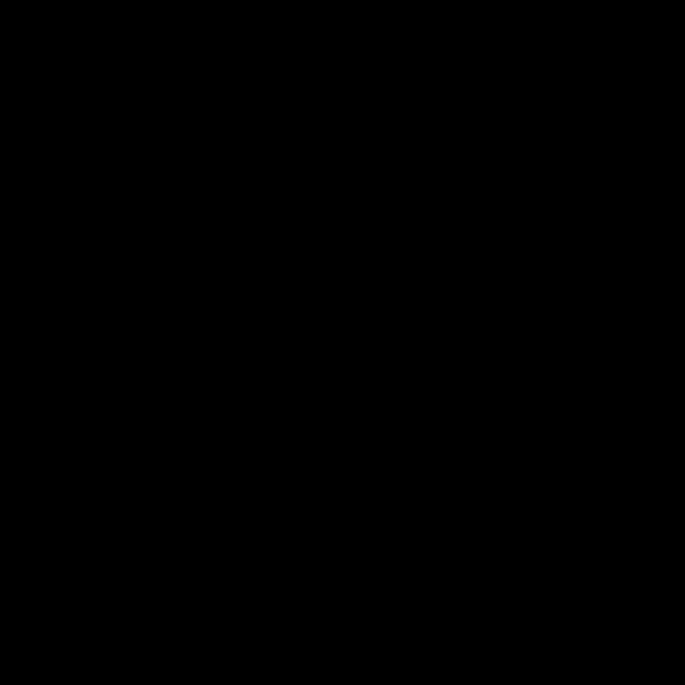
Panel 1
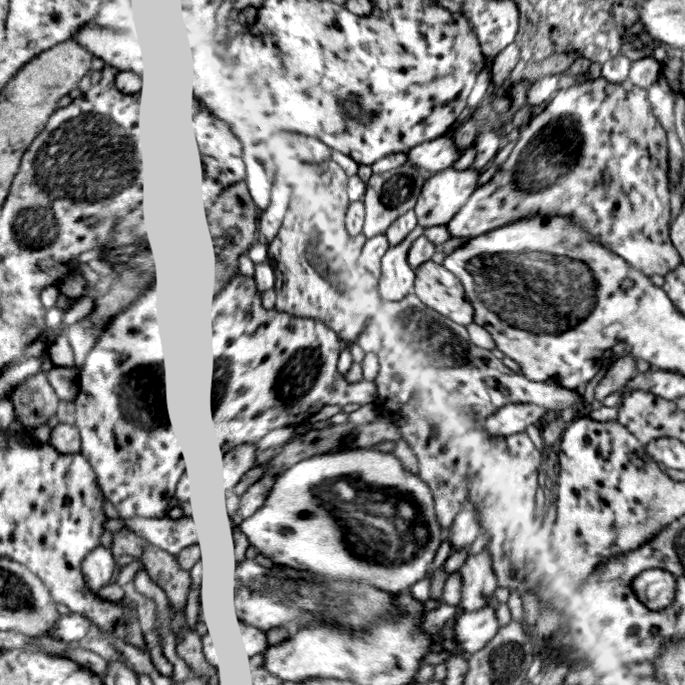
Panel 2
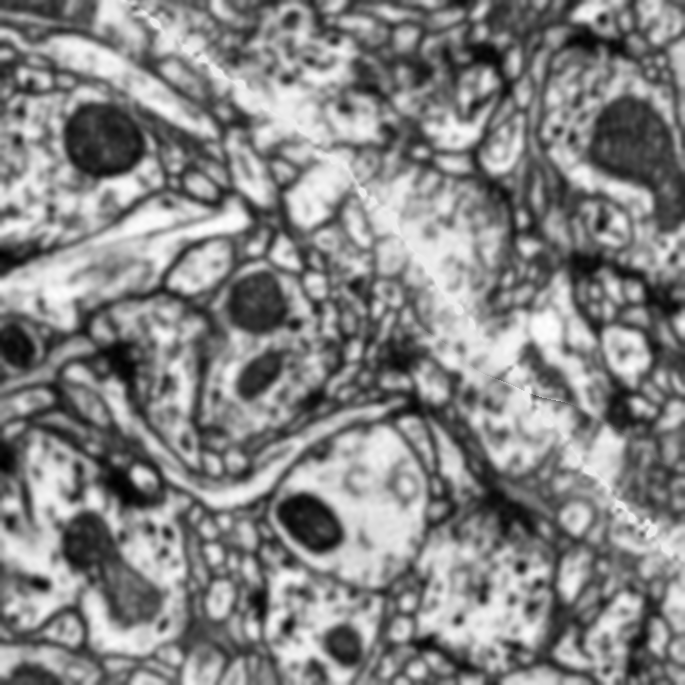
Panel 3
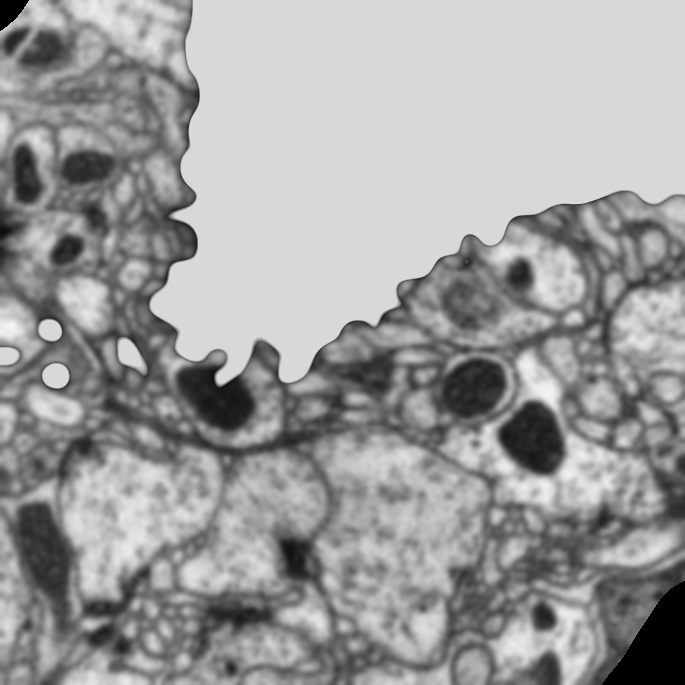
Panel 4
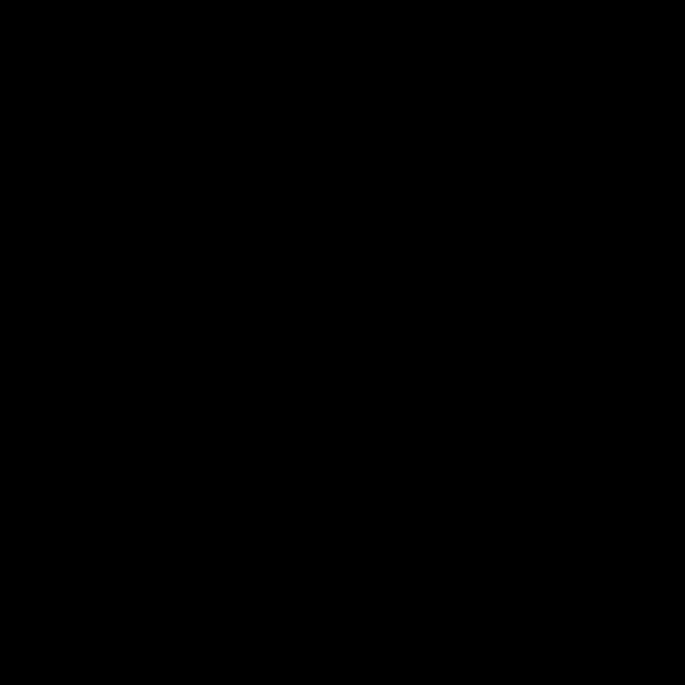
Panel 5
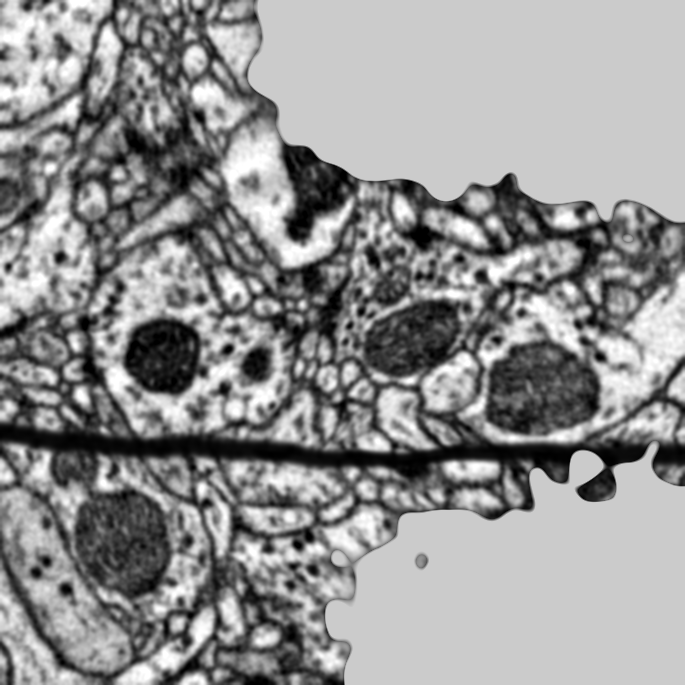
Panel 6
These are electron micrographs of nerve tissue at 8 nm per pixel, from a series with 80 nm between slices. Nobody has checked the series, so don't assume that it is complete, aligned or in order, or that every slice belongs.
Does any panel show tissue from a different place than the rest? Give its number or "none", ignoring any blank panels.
4

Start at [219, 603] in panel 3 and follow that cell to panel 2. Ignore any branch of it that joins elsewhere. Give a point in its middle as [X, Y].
[475, 629]

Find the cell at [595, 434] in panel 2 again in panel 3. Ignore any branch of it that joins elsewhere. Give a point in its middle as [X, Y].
[136, 596]

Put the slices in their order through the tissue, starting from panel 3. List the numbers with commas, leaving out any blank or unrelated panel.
3, 6, 2

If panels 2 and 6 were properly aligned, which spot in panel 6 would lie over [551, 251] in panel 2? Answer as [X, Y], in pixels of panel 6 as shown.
[564, 433]

